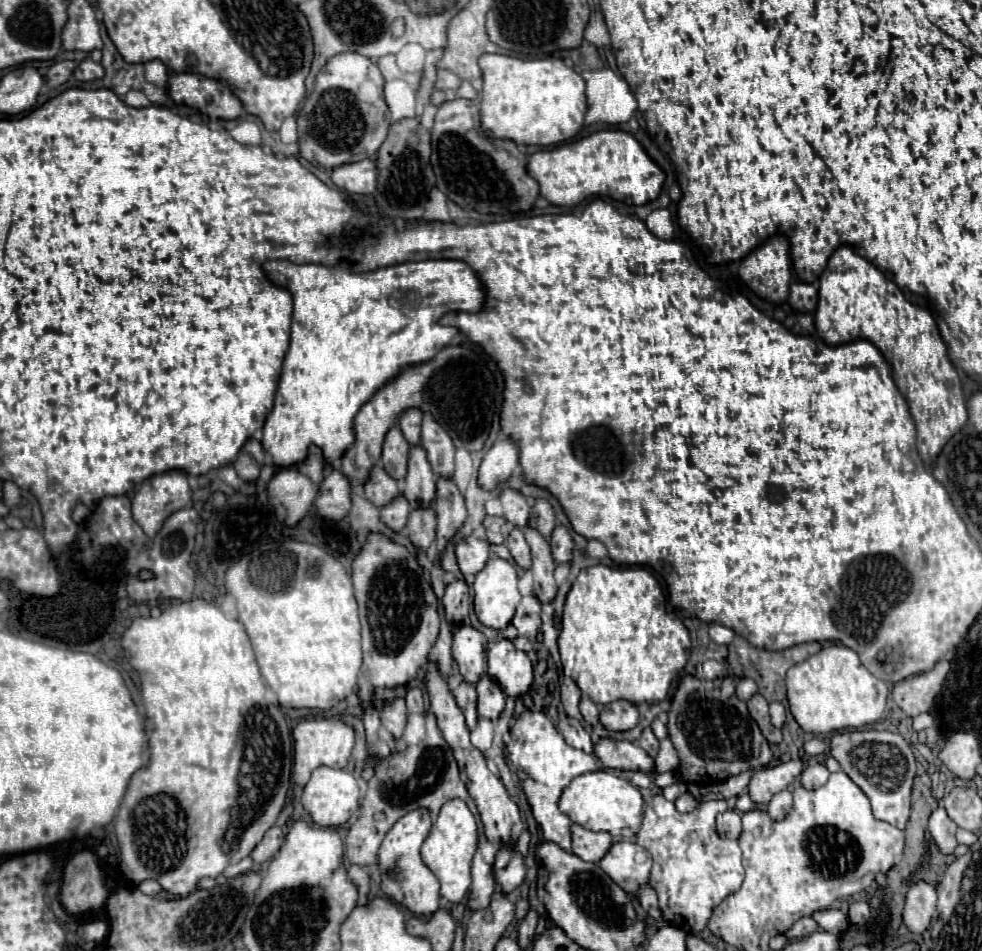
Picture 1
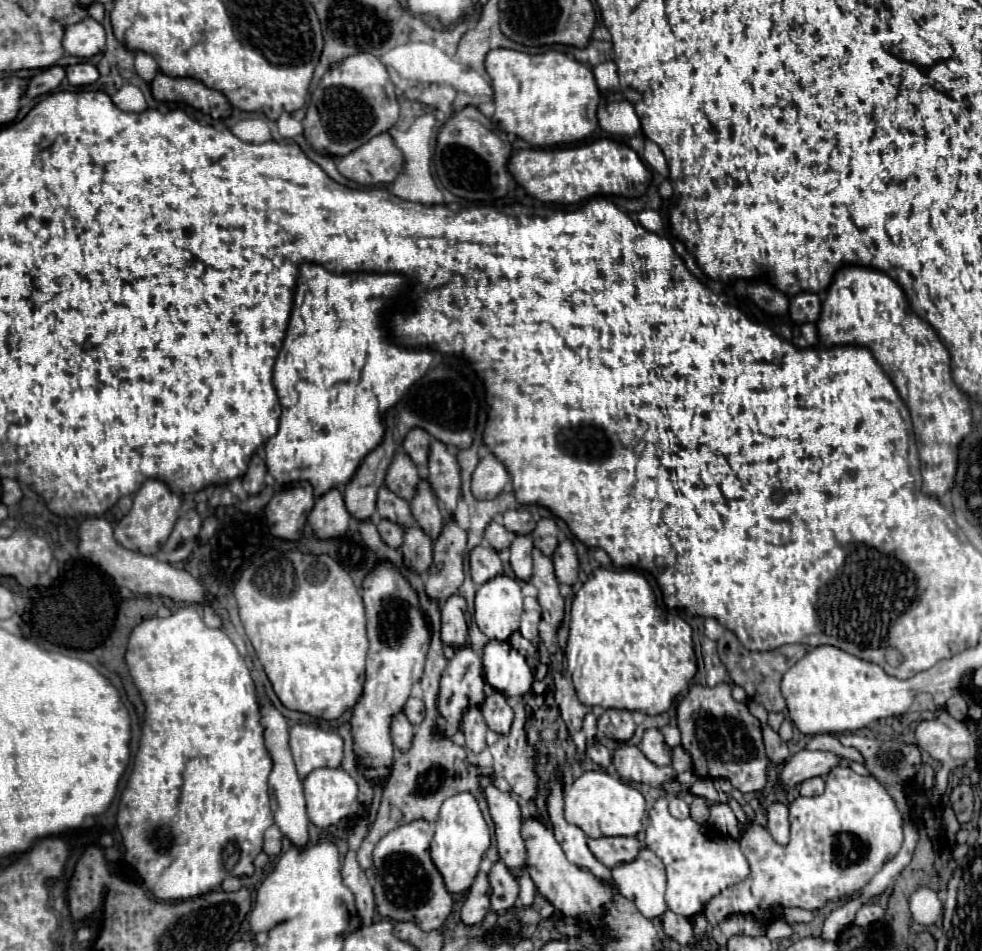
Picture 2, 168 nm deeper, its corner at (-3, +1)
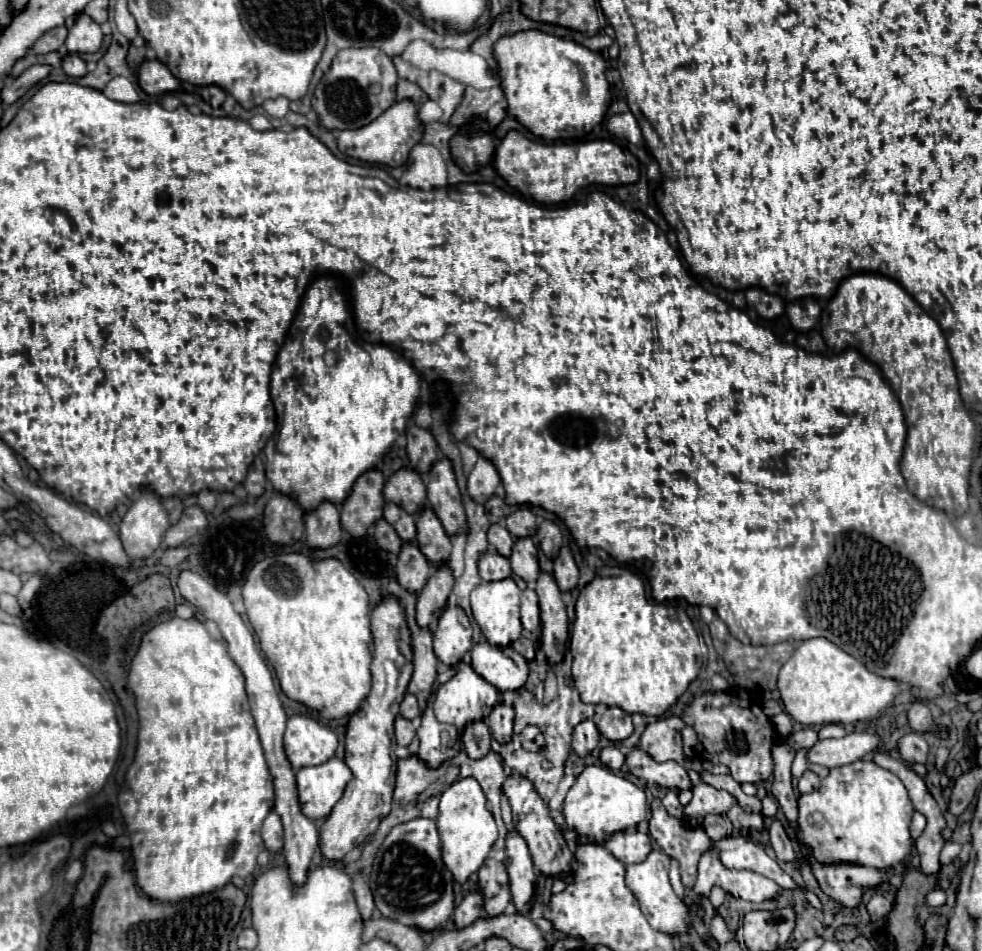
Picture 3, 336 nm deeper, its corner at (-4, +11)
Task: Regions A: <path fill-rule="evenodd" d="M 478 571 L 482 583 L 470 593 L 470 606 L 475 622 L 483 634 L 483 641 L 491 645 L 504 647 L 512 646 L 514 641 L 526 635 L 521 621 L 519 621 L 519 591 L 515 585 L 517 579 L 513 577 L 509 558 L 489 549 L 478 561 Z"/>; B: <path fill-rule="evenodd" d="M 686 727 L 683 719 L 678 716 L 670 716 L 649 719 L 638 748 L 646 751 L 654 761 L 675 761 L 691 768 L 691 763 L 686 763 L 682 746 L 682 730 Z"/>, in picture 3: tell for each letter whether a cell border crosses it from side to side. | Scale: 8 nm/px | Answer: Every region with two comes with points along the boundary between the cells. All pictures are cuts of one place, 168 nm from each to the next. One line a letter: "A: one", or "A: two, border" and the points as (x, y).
A: two, border (512, 577), (507, 576), (501, 580), (482, 582)
B: one

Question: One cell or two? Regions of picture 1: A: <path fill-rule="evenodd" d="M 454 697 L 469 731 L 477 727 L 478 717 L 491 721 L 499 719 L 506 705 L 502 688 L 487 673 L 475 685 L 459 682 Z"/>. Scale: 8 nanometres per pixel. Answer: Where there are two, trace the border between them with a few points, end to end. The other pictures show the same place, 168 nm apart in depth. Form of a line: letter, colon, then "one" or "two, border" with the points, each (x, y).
A: two, border (475, 685), (475, 705), (478, 716)

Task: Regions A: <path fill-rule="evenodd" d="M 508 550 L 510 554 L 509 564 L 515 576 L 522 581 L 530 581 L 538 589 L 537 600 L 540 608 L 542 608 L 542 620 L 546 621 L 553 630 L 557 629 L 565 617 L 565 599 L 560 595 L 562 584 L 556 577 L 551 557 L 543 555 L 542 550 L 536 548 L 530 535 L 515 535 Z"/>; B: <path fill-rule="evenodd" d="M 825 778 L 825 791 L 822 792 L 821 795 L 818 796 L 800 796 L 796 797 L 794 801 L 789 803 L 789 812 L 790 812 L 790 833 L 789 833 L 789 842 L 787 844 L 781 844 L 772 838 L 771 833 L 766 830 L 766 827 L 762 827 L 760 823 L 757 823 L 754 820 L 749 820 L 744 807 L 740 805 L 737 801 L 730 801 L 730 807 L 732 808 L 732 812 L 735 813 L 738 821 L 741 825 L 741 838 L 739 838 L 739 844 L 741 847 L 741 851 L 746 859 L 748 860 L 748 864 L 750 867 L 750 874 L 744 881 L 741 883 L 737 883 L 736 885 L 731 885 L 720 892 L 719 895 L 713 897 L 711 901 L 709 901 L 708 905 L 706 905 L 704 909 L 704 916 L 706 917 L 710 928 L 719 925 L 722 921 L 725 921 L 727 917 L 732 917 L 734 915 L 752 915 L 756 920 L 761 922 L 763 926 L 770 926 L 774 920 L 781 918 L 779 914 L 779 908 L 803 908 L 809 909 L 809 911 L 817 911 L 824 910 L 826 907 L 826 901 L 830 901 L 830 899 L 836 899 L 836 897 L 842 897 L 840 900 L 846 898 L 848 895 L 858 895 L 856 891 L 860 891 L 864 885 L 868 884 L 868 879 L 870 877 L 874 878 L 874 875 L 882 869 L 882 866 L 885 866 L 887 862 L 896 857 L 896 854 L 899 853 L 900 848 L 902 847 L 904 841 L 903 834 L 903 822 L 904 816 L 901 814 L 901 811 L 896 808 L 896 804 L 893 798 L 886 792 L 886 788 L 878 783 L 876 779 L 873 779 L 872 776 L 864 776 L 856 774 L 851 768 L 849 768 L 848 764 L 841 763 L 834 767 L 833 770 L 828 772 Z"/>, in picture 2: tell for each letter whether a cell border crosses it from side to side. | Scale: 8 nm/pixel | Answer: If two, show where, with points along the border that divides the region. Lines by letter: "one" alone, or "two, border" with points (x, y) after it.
A: two, border (535, 546), (531, 550), (532, 574), (529, 578), (530, 580)
B: one

